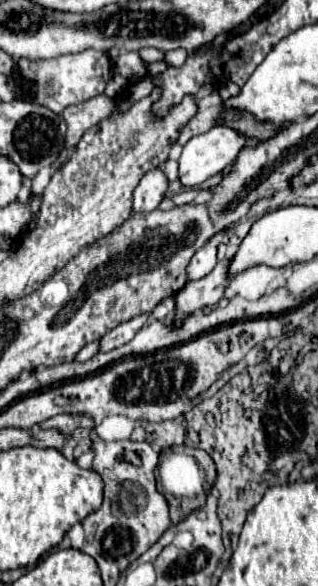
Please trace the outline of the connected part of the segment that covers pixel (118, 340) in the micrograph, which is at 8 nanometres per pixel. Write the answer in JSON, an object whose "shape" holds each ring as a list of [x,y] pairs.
{"shape":[[[140,314],[140,316],[132,318],[132,320],[116,326],[116,328],[110,330],[108,334],[104,334],[104,336],[100,338],[100,350],[98,350],[98,352],[108,352],[108,350],[120,348],[120,346],[124,346],[126,342],[130,342],[132,336],[134,336],[144,324],[148,324],[148,318],[150,318],[148,314]]]}

